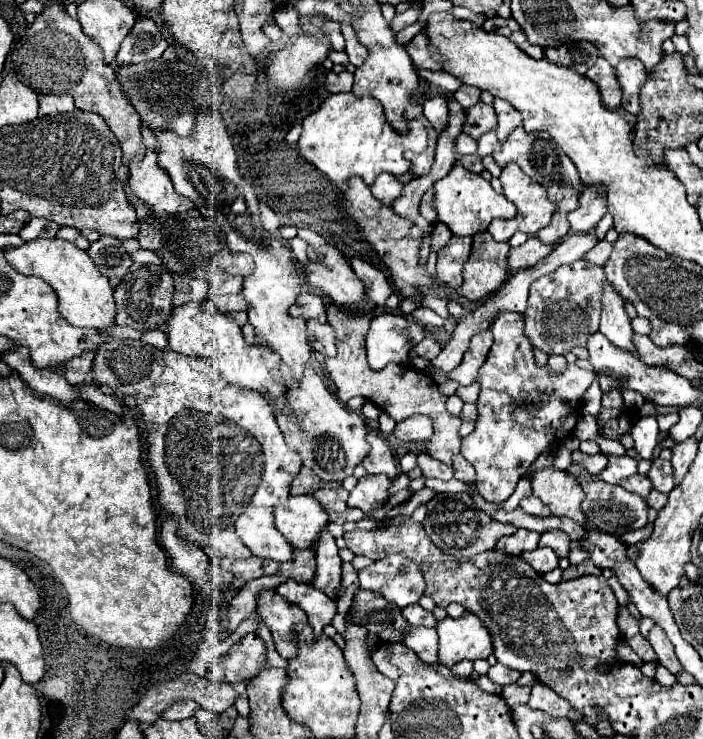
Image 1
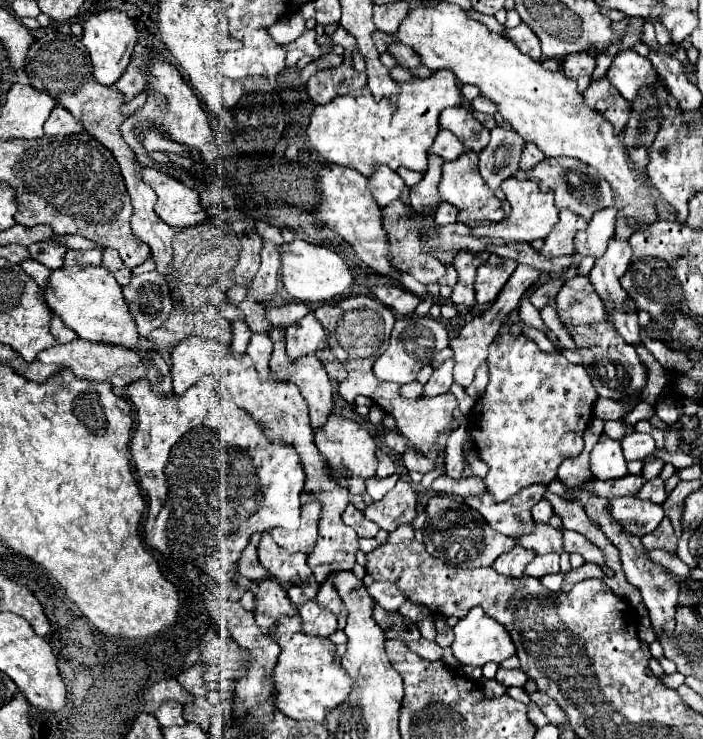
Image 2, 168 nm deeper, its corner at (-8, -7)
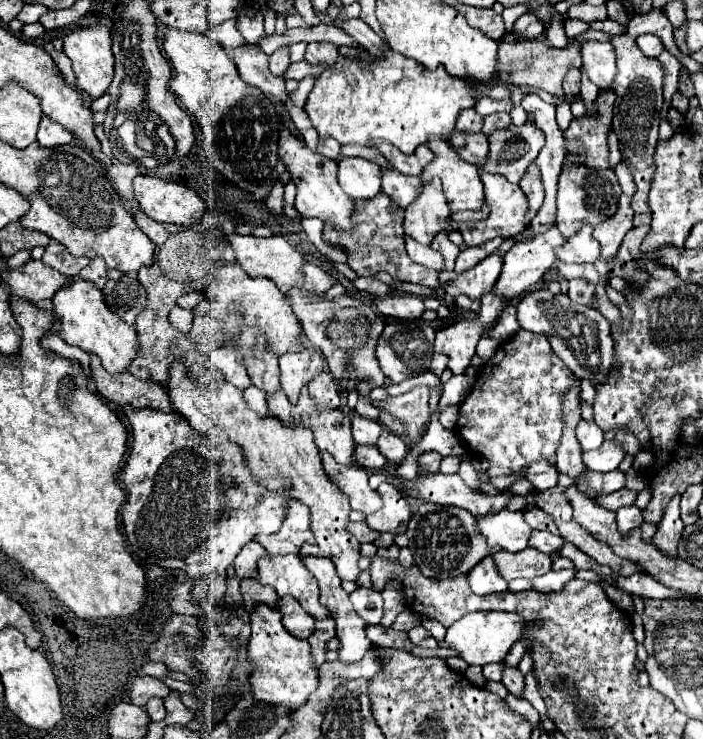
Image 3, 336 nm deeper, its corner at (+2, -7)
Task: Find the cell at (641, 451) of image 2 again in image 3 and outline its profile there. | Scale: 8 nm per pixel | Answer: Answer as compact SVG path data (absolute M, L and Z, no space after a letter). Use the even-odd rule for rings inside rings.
M609 441L609 443L603 443L599 449L585 451L583 463L589 471L609 473L609 471L615 471L619 467L623 457L625 457L625 451L621 449L621 445L617 445L615 441Z

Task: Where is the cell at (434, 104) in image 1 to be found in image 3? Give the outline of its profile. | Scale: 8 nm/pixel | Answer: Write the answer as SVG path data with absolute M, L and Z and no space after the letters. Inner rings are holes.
M453 131L451 133L451 143L453 143L455 151L461 155L463 161L467 161L471 165L477 165L477 167L485 165L487 155L489 155L489 141L483 133L469 135L469 133Z

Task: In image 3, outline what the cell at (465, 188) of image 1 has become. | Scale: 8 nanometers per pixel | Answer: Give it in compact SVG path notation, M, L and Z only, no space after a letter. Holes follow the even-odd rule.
M443 135L429 137L425 145L435 153L435 159L425 167L425 171L421 173L421 179L435 179L435 177L441 179L441 187L443 187L443 193L447 197L447 203L449 203L451 211L465 211L465 209L479 211L481 205L485 203L483 183L479 179L479 169L473 167L471 163L465 163L457 155L457 151L453 151L453 145L449 143L449 139L443 137Z

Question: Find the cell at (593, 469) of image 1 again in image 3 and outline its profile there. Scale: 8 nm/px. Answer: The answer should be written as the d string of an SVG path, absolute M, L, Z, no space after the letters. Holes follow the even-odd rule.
M529 463L529 467L525 467L523 471L523 477L527 481L531 481L531 485L537 489L537 491L545 491L545 489L551 489L557 485L557 469L555 467L549 467L547 463Z

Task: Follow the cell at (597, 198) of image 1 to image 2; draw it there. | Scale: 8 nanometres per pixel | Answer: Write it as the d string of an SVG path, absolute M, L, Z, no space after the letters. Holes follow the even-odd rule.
M615 207L595 211L587 229L579 231L579 235L575 235L577 251L581 255L601 257L605 253L609 241L615 237L615 221L617 221Z

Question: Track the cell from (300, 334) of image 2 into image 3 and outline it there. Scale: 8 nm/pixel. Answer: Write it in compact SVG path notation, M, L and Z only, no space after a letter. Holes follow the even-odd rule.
M305 349L299 353L283 355L279 359L279 367L281 367L281 387L287 399L295 405L301 389L307 387L327 367L327 361L321 357L321 353Z

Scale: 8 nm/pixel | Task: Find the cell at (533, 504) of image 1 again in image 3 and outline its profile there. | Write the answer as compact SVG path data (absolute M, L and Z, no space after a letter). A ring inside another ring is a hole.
M533 507L533 511L525 511L525 521L533 527L533 529L543 529L543 531L551 531L551 533L557 533L557 527L555 527L555 521L551 515L547 515L543 509L539 507Z

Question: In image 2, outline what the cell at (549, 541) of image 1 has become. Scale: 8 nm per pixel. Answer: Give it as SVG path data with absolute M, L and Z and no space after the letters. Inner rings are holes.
M537 525L533 533L523 535L521 539L515 537L515 539L517 539L517 545L521 543L523 547L535 549L537 555L549 553L549 551L565 553L565 549L563 549L563 533L559 529L549 527L549 525Z

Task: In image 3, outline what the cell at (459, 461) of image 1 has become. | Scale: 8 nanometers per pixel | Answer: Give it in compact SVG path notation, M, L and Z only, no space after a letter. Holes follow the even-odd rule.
M423 453L419 455L419 467L427 473L437 473L439 471L439 463L441 463L441 455L439 453Z

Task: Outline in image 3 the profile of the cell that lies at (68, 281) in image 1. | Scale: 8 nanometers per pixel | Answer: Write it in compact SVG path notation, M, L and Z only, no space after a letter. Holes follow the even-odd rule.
M77 279L67 289L57 291L57 297L53 297L53 311L61 317L59 337L69 345L75 345L87 353L97 355L101 359L103 369L109 371L109 375L127 371L129 363L139 353L139 339L135 327L123 323L121 319L117 319L117 315L113 315L105 307L101 299L101 291L93 287L93 283L85 283L83 279Z

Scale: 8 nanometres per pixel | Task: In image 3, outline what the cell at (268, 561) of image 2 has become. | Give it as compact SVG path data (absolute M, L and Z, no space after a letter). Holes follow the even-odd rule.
M283 555L283 557L269 557L259 561L259 581L261 585L269 585L277 591L279 597L293 597L301 603L301 607L311 613L315 619L331 617L329 609L319 603L317 581L301 563L297 555Z

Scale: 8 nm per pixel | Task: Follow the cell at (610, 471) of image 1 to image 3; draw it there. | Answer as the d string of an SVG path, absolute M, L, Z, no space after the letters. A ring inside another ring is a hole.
M579 421L577 425L577 439L583 451L593 451L603 443L603 431L597 427L595 421Z

